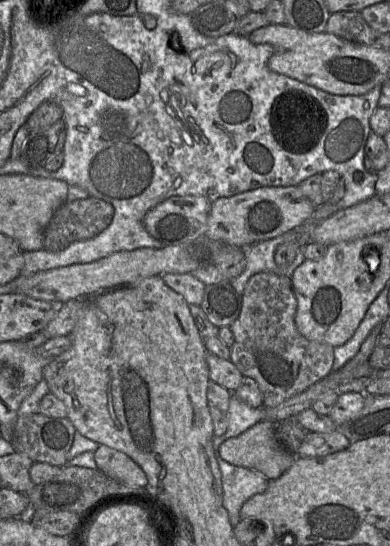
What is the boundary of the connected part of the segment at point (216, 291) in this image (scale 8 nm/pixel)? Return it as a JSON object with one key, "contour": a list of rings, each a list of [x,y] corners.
{"contour":[[[230,281],[205,285],[204,297],[200,306],[212,324],[218,328],[224,326],[230,327],[240,314],[242,307],[242,294],[235,290]]]}

